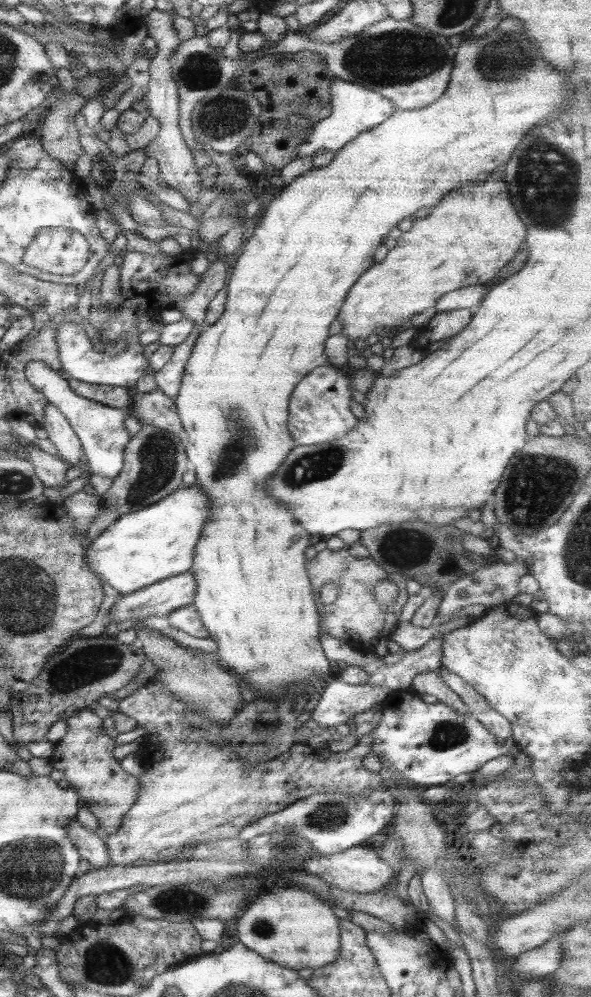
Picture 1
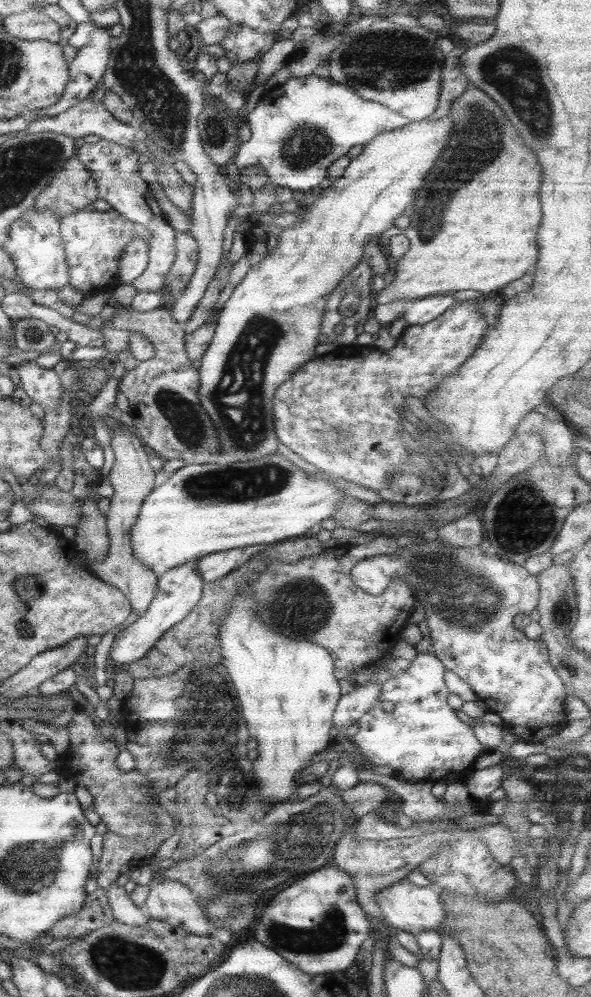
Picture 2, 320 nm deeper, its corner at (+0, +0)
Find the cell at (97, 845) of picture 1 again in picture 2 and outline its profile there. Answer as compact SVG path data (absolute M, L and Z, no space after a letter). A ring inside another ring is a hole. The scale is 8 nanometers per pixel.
M116 884L108 886L106 897L113 920L129 927L143 927L148 921L148 916L131 902L123 887L117 887Z

